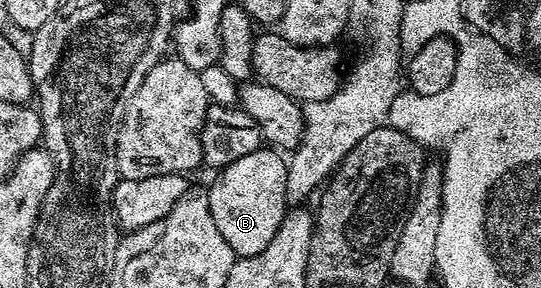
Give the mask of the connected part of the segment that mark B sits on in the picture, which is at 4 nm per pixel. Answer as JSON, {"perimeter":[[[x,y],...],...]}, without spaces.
{"perimeter":[[[263,148],[240,156],[240,160],[217,171],[215,178],[218,179],[209,183],[208,204],[212,208],[212,220],[216,220],[220,236],[228,240],[228,248],[232,248],[238,258],[264,252],[272,236],[276,236],[288,209],[286,164],[287,159],[277,149]]]}

